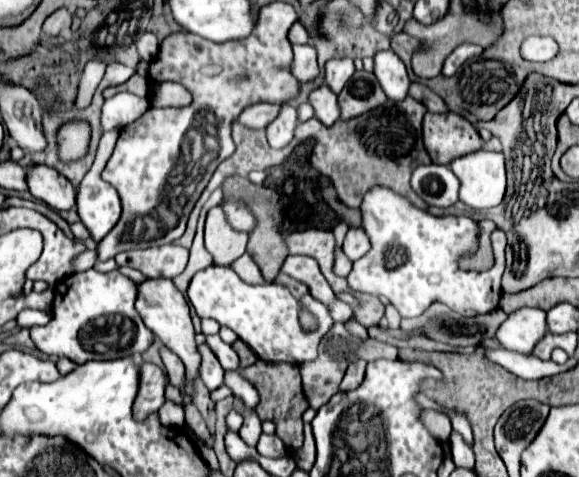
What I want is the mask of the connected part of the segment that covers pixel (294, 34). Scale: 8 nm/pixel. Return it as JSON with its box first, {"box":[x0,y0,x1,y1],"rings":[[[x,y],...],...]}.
{"box":[288,21,310,45],"rings":[[[296,21],[289,30],[288,38],[293,45],[297,45],[308,43],[310,37],[300,21]]]}

